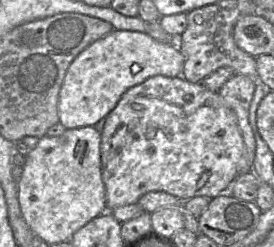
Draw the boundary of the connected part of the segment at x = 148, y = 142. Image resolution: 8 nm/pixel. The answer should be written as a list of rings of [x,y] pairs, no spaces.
[[[153,76],[143,83],[129,88],[120,98],[115,108],[106,116],[103,130],[101,131],[101,173],[106,190],[107,210],[138,203],[144,194],[151,191],[163,191],[169,193],[181,201],[187,201],[197,196],[217,197],[229,191],[233,181],[237,177],[237,166],[242,157],[244,142],[238,127],[234,111],[225,103],[218,92],[208,90],[202,83],[191,83],[182,76],[165,77]]]

